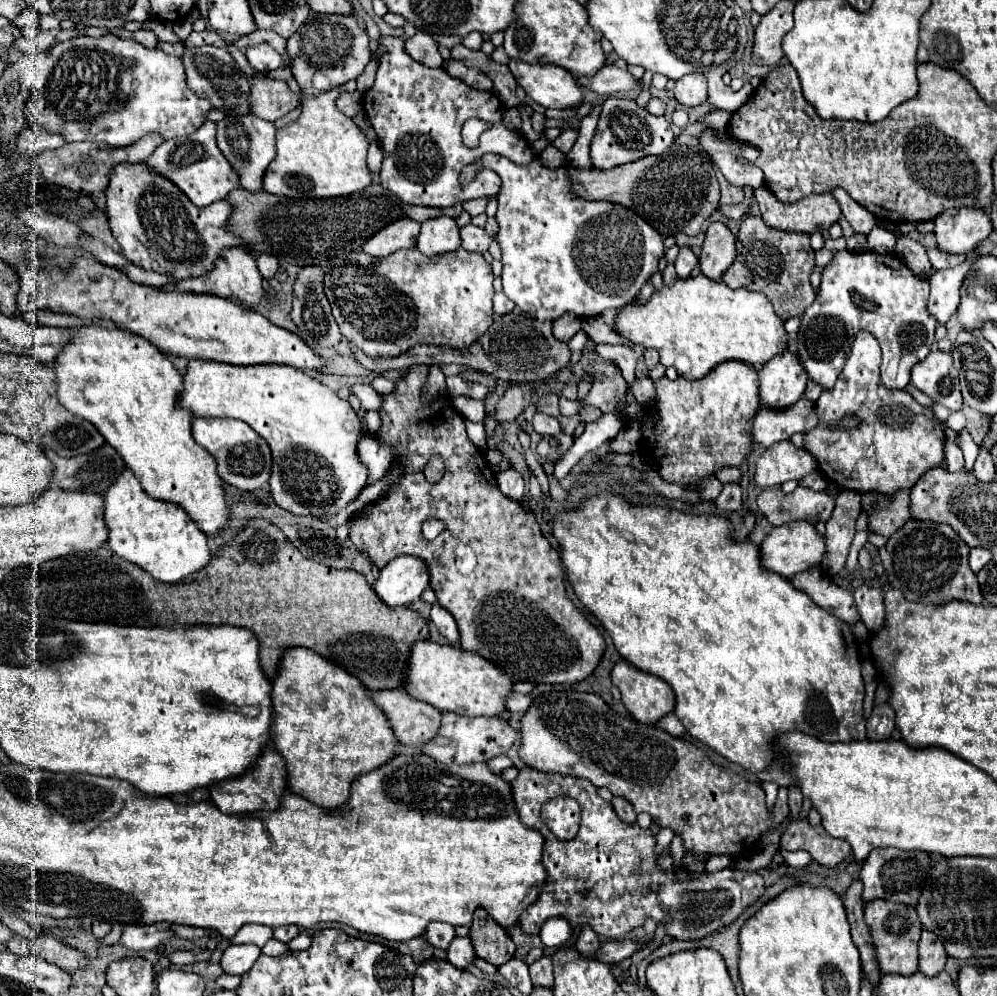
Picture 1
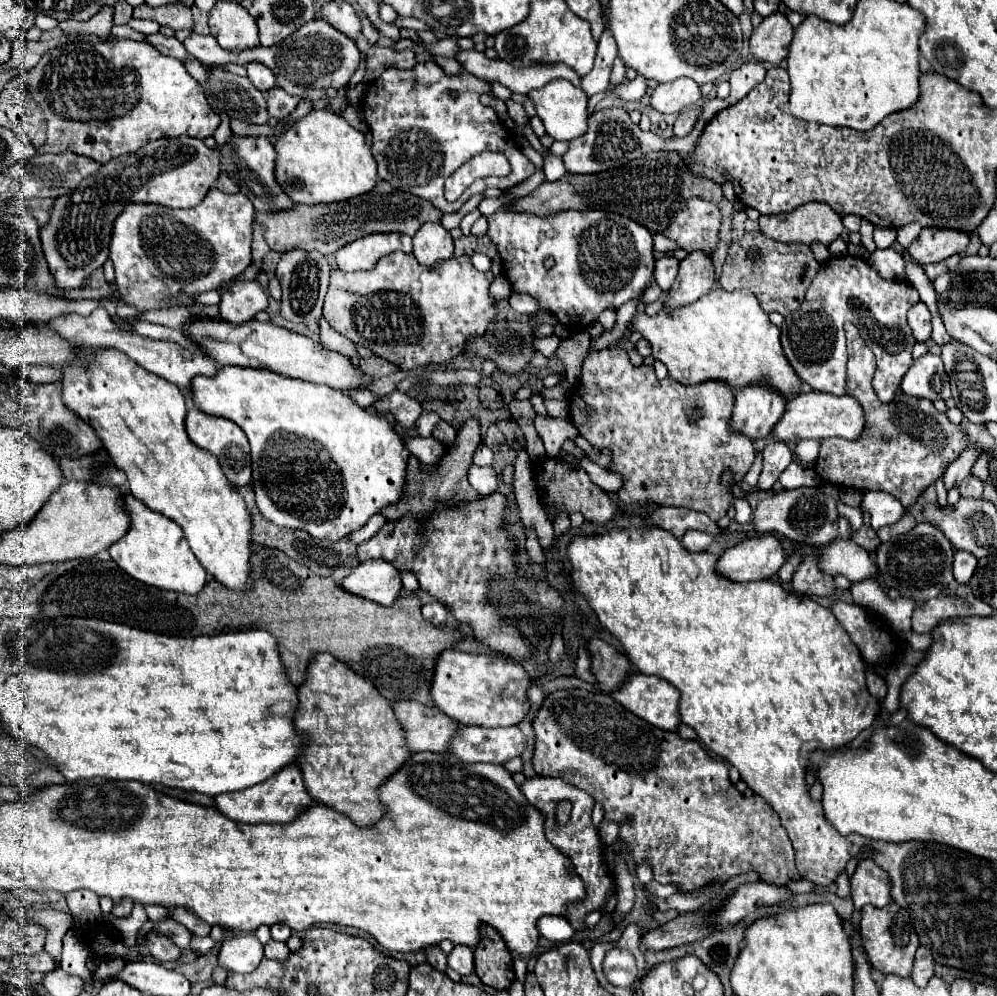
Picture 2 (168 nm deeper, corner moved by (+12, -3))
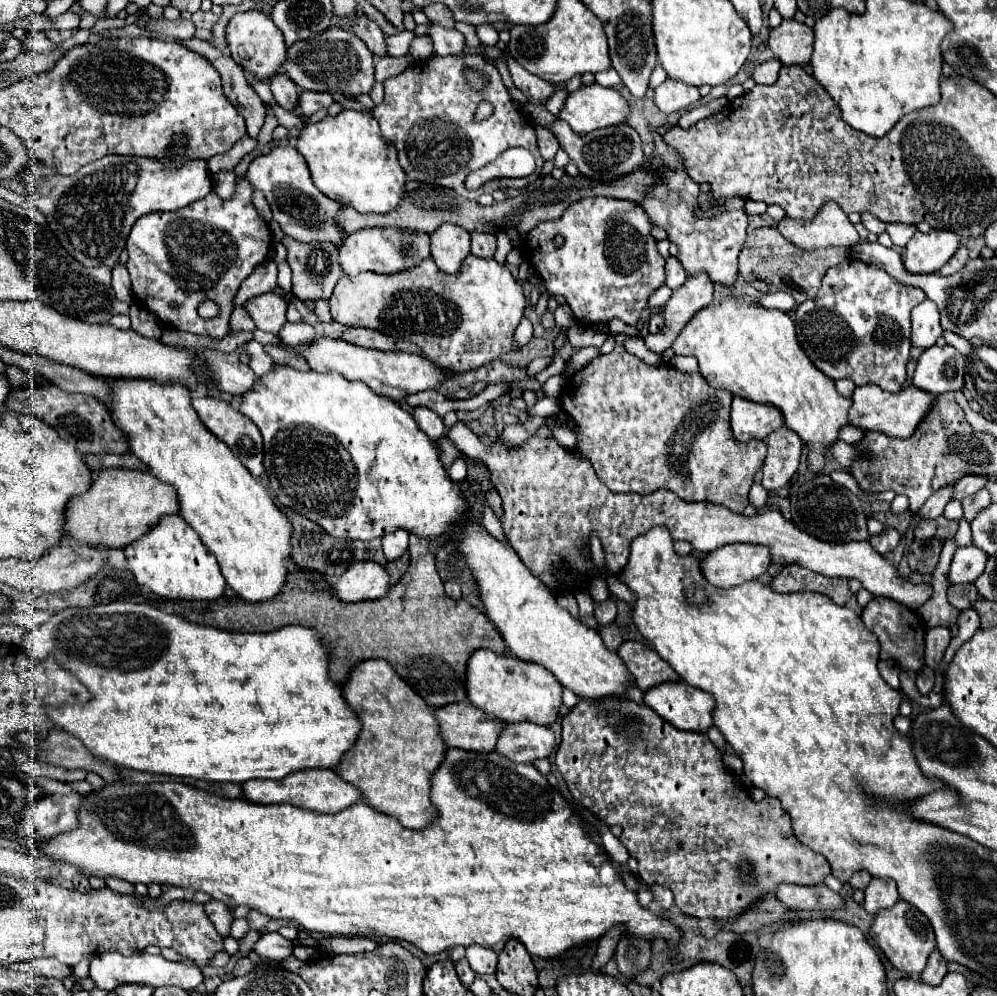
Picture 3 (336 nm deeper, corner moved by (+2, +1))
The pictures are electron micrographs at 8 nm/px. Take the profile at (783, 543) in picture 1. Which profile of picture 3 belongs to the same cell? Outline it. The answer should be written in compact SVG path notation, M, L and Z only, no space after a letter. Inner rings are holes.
M734 543L708 553L702 559L702 573L714 587L728 589L762 577L770 563L770 547Z

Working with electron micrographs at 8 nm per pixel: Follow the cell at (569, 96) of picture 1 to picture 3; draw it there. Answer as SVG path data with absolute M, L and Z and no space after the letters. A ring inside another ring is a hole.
M598 83L580 85L574 93L568 93L558 119L566 121L578 135L586 135L594 129L628 121L628 101L618 89L602 87Z

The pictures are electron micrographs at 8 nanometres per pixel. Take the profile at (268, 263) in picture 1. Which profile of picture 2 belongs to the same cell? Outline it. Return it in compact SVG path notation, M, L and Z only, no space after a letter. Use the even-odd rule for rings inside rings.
M254 221L254 243L252 243L252 261L260 261L262 257L266 257L266 253L270 251L270 247L266 245L264 237L262 237L262 225L258 225Z

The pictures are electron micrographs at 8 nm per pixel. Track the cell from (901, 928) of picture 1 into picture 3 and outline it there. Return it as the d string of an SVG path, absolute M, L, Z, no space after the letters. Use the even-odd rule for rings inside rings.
M898 901L894 907L890 909L880 909L874 917L872 923L872 933L876 937L878 947L882 949L882 953L886 955L886 959L902 973L910 975L910 977L918 977L922 973L922 969L926 967L926 959L932 953L932 949L936 947L934 941L934 931L930 927L930 921L926 919L926 915L922 911L918 911L914 905L906 903L906 901Z

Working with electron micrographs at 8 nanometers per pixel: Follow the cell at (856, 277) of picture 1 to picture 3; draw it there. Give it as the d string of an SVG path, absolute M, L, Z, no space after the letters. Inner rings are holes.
M848 257L828 269L814 303L796 309L798 343L808 359L830 379L852 379L856 387L876 383L884 391L900 393L906 385L906 363L912 349L910 311L926 299L922 289L902 285L884 269Z

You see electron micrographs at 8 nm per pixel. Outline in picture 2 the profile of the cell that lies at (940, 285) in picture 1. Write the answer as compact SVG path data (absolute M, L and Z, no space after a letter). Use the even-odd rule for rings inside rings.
M918 303L908 311L908 325L910 325L910 329L914 333L914 339L918 343L924 343L924 341L930 339L930 333L932 333L930 311L924 303Z

